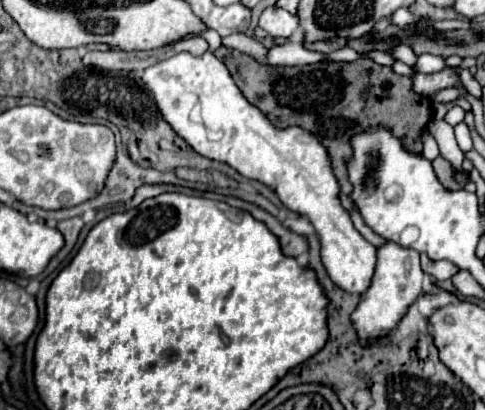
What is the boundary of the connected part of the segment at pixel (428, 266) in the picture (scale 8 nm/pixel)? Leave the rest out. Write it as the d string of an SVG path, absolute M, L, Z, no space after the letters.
M421 254L421 266L423 266L423 272L429 272L437 280L449 280L449 278L453 278L459 272L459 268L455 264L447 262L447 260L435 262L427 254Z

